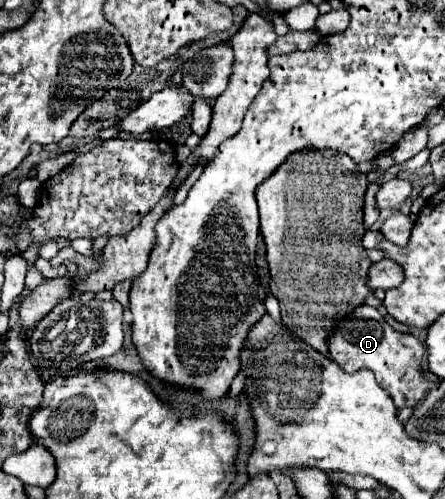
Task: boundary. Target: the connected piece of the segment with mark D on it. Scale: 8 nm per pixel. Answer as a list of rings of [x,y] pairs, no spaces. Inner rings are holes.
[[[361,306],[347,314],[329,338],[329,352],[333,360],[349,374],[361,368],[371,370],[379,386],[389,392],[397,408],[415,408],[429,392],[429,378],[425,378],[425,372],[421,370],[425,344],[413,334],[393,330],[377,308]]]

